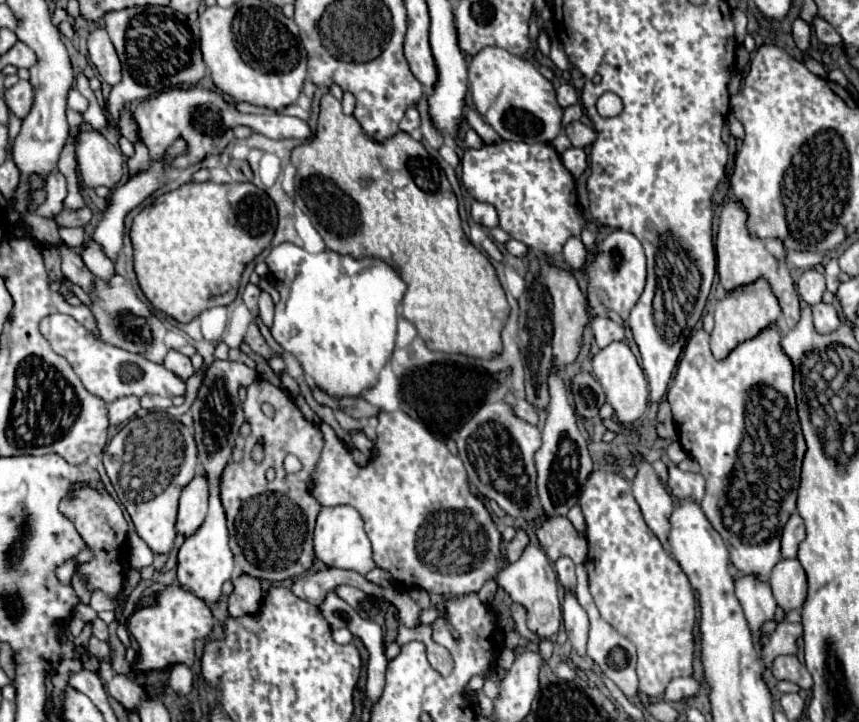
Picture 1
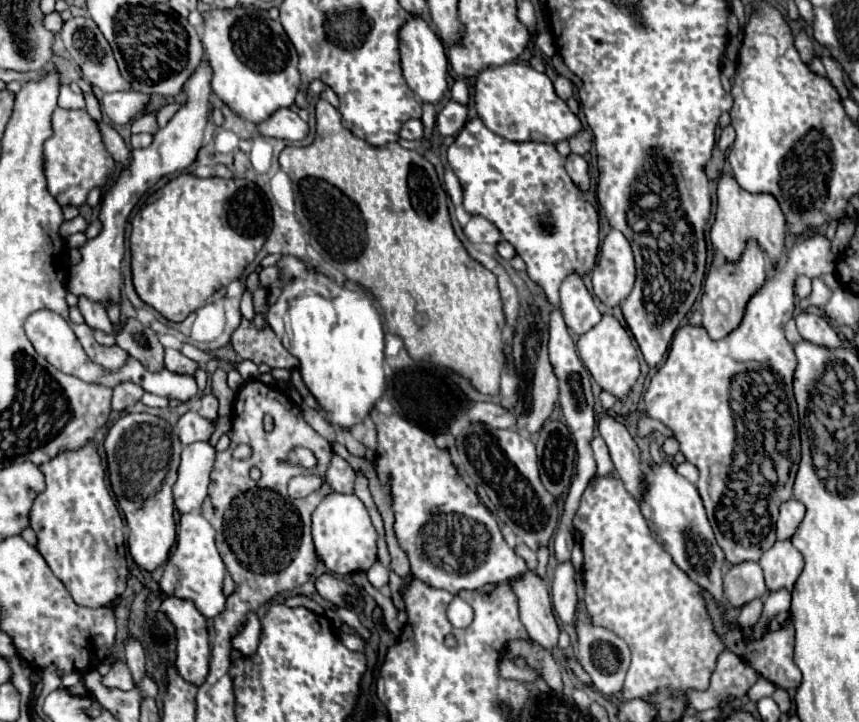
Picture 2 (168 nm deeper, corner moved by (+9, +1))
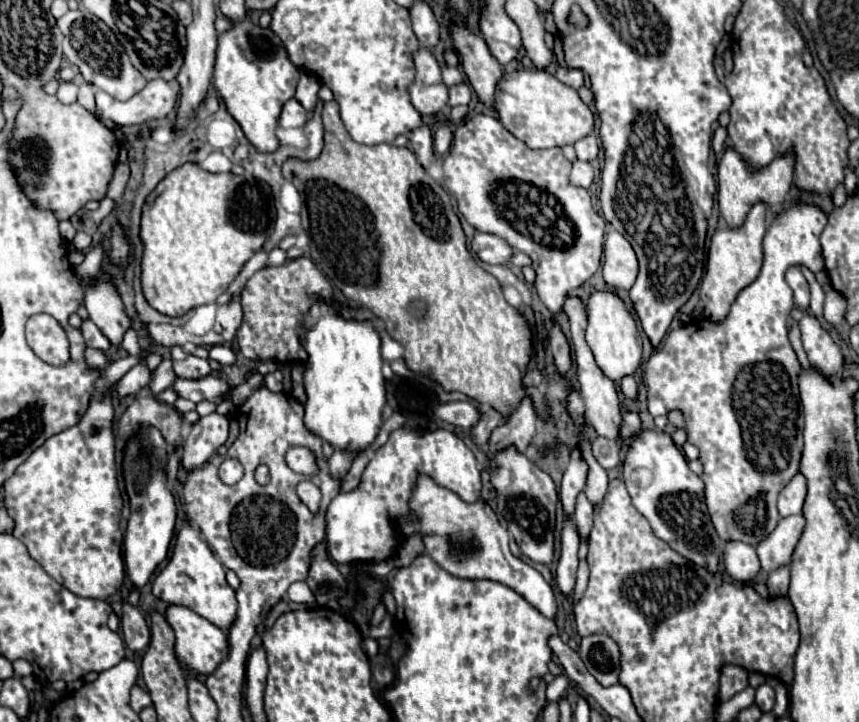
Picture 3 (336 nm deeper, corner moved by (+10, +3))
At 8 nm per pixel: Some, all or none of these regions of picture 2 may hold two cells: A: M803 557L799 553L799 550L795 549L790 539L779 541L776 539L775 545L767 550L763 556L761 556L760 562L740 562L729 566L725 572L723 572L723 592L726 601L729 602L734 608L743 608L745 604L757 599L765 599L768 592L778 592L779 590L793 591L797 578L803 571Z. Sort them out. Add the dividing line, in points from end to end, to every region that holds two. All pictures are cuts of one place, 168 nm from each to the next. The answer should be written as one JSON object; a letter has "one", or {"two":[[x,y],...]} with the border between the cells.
{"A":{"two":[[758,563],[762,569],[763,581],[768,591]]}}

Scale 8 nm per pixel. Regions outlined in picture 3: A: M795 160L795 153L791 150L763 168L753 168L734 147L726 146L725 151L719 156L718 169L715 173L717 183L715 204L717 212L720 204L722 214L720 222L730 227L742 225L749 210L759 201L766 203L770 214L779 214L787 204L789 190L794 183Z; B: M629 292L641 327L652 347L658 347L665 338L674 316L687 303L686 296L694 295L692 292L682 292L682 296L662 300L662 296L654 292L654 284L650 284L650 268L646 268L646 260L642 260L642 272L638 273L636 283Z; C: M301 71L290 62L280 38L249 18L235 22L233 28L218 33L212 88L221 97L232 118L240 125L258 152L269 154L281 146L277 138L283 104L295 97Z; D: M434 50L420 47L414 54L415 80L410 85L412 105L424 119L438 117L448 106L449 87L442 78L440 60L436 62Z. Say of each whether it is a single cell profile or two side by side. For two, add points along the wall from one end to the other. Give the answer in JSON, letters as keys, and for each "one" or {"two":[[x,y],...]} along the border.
{"A":"one","B":"one","C":"one","D":"one"}

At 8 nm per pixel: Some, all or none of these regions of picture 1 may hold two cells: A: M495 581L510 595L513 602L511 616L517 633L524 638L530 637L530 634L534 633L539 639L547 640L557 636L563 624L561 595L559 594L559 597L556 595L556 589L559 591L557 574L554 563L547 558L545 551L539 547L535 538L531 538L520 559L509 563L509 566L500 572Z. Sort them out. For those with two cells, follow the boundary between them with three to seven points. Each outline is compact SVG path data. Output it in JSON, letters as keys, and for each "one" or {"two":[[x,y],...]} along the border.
{"A":{"two":[[513,603],[517,602],[525,611],[526,626],[531,632]]}}

